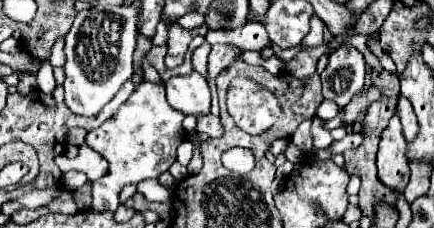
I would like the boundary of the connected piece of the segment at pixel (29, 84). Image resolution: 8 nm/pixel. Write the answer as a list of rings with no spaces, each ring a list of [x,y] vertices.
[[[20,74],[20,84],[18,84],[16,88],[18,88],[18,92],[22,92],[22,94],[32,92],[32,90],[36,88],[36,76],[32,76],[32,74]]]

